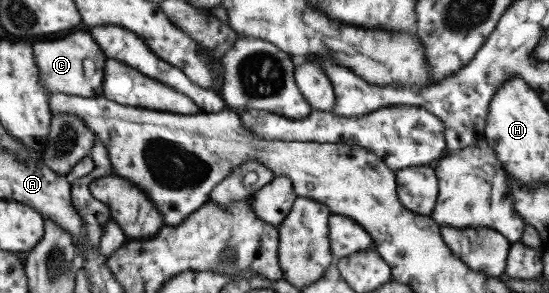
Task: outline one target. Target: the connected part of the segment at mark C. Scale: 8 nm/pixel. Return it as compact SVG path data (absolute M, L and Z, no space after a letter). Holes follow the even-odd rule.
M84 29L84 32L68 34L60 40L36 42L36 44L32 44L31 50L35 65L38 68L40 83L48 93L66 94L81 98L102 96L102 66L104 66L106 58L86 29ZM84 60L90 60L94 64L94 72L92 72L90 78L86 78L82 70Z

